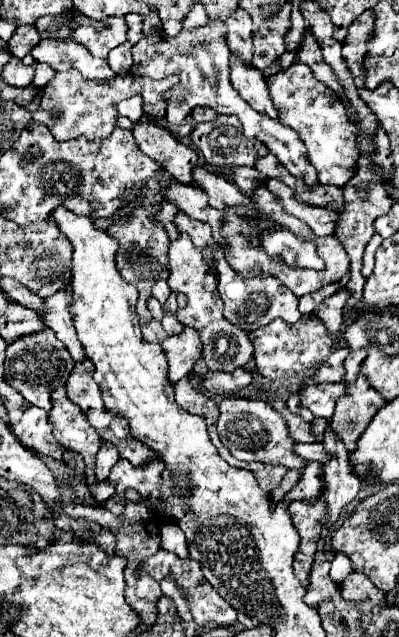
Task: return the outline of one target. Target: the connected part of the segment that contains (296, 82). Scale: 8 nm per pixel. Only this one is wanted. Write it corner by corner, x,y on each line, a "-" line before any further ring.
294,63
288,69
266,77
266,85
270,91
270,99
278,109
278,121
298,133
308,149
310,165
314,165
314,169
318,171
318,181
344,187
354,175
358,145
356,127
350,121
340,97
332,89
326,89
326,85
322,85
304,63

